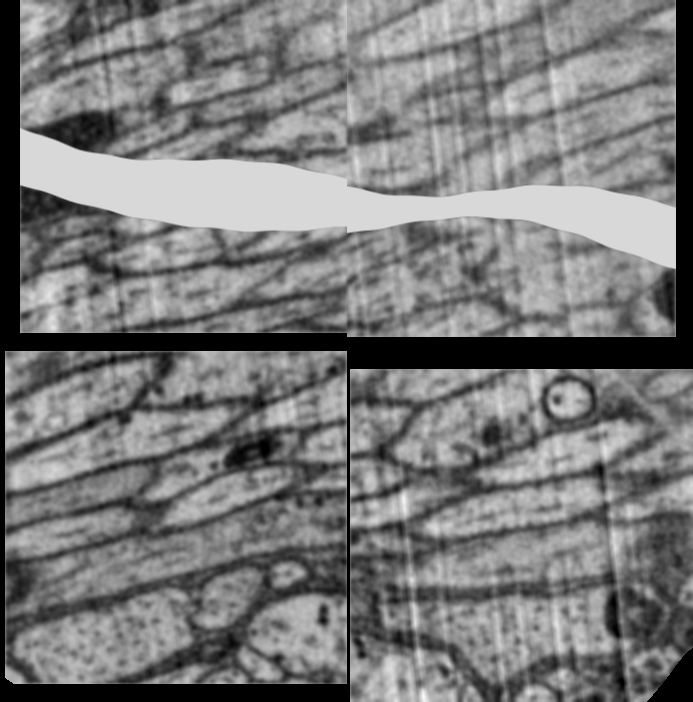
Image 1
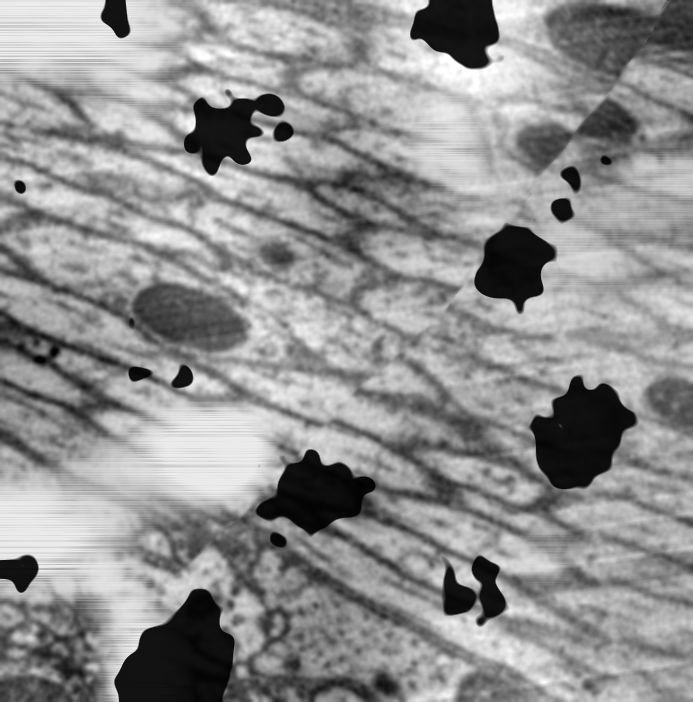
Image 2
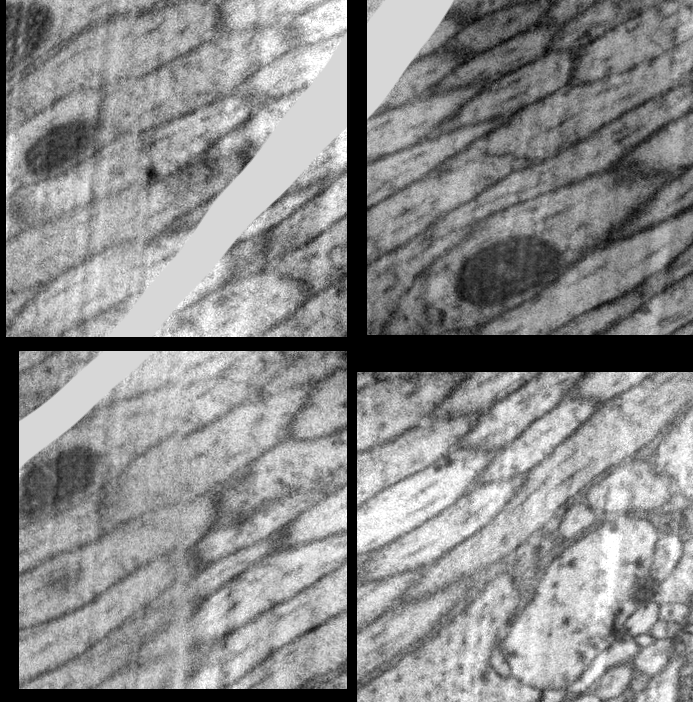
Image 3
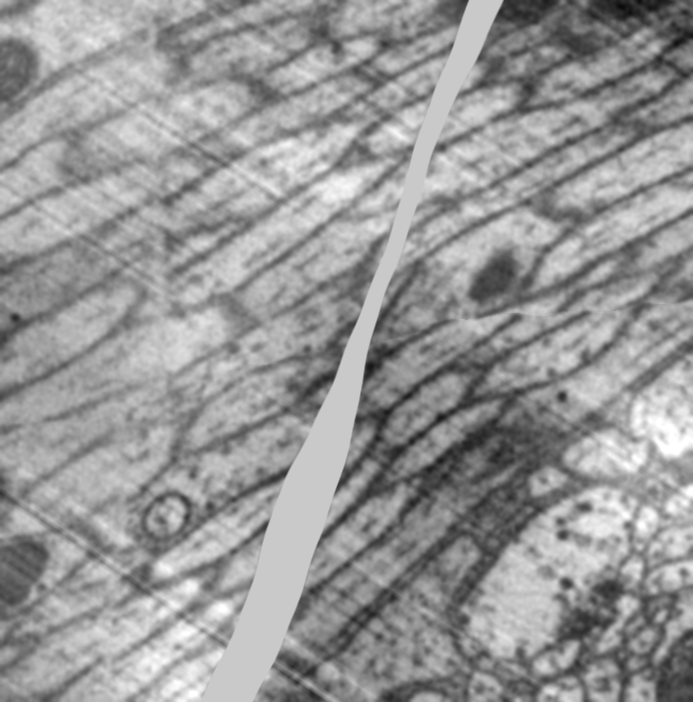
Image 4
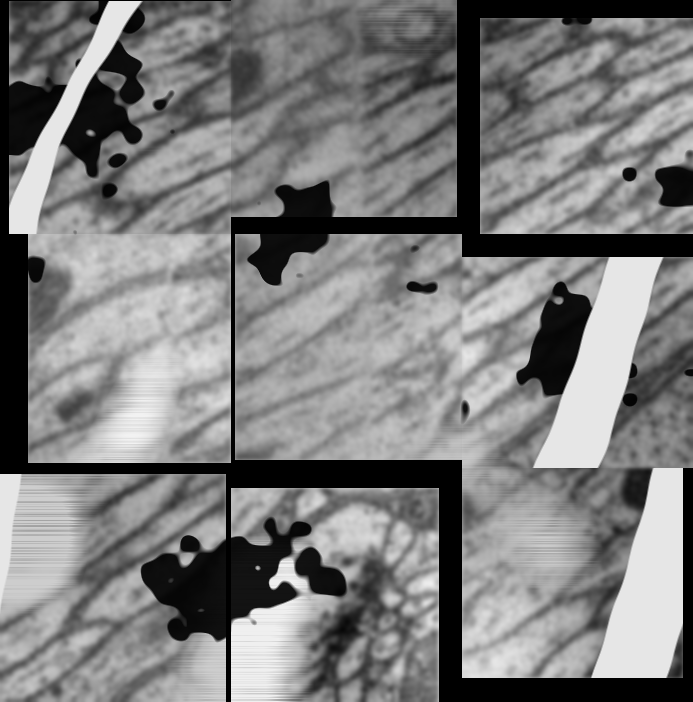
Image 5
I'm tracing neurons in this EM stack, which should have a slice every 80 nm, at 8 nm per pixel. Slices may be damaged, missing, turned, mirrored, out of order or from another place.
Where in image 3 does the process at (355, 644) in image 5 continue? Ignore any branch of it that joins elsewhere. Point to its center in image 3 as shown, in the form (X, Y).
(615, 683)

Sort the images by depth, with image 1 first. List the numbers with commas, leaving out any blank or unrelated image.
1, 4, 5, 3, 2

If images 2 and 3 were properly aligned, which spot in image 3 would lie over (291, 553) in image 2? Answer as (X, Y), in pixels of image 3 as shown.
(480, 593)

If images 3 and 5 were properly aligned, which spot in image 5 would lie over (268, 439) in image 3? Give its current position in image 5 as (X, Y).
(450, 425)

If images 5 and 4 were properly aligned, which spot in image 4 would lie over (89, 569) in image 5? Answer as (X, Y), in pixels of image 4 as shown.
(519, 328)

